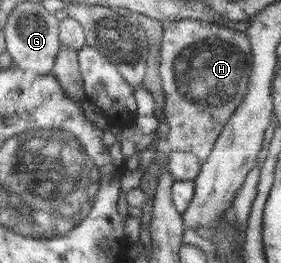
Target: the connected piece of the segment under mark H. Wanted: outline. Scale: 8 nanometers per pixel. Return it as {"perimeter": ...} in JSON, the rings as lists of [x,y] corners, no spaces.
{"perimeter":[[[196,19],[163,21],[163,27],[162,80],[166,93],[163,120],[171,128],[166,146],[170,151],[190,152],[203,163],[249,88],[253,68],[249,39],[245,32]]]}

